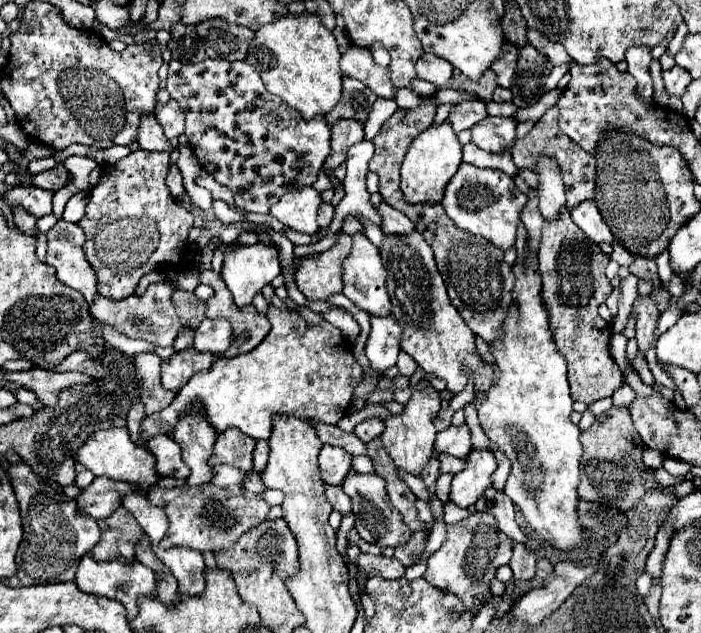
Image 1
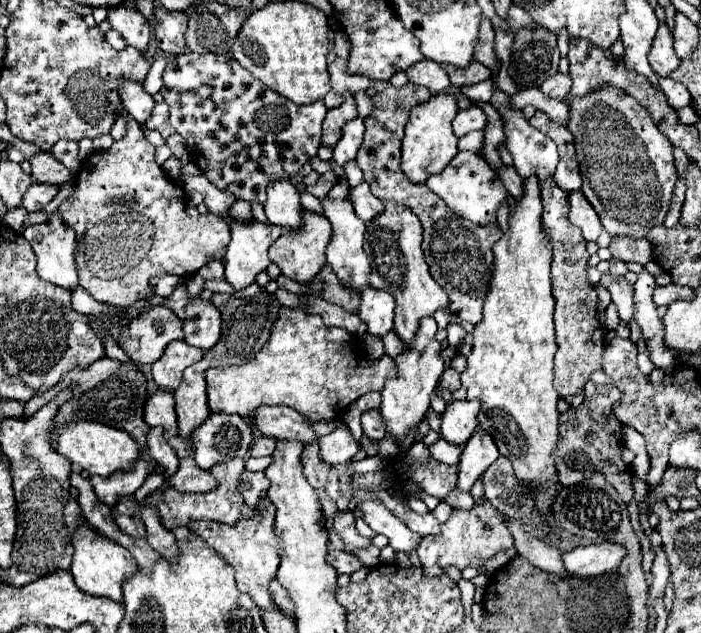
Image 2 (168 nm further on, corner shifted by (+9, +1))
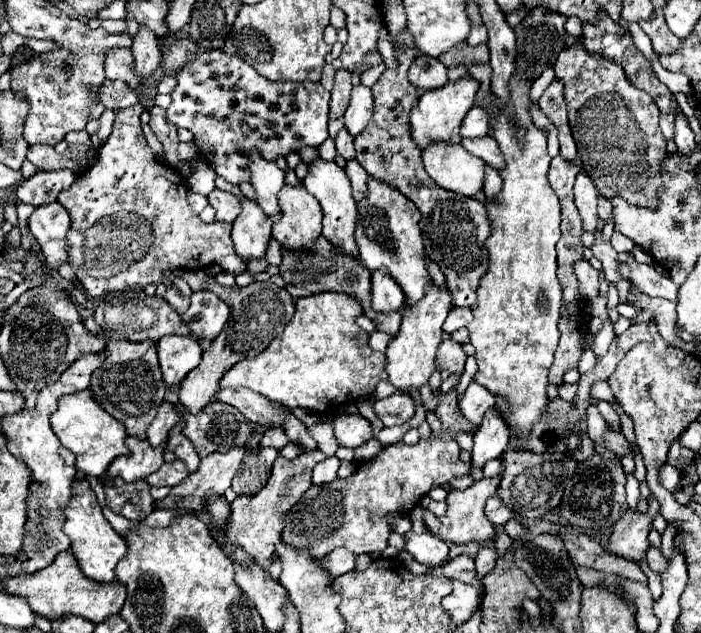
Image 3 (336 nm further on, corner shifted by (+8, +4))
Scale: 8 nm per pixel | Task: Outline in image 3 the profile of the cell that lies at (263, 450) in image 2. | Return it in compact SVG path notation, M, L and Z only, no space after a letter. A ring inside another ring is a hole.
M270 427L270 429L262 435L262 441L260 441L260 447L282 449L284 445L288 445L288 439L286 439L284 429L280 429L280 427Z

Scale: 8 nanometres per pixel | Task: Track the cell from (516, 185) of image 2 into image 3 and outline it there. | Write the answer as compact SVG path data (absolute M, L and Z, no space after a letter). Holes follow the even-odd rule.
M484 135L484 137L474 137L474 139L462 139L460 145L474 157L480 157L486 165L494 167L496 171L504 169L504 155L498 151L494 137Z

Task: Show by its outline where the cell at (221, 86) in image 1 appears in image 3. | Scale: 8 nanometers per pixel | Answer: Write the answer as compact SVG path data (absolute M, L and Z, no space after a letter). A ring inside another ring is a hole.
M214 49L214 51L204 51L198 53L198 59L194 59L194 63L186 63L186 67L182 67L182 71L178 71L176 75L176 89L170 93L172 95L172 105L168 107L166 119L170 123L174 123L176 127L184 127L194 135L194 143L198 145L198 153L202 155L202 159L216 171L216 175L220 175L224 181L232 183L232 185L240 185L240 183L250 183L250 169L248 169L248 153L250 151L258 151L264 159L268 161L278 161L278 157L288 157L290 153L298 153L302 147L320 147L326 139L328 139L328 103L330 103L330 93L320 85L320 83L274 83L264 79L262 75L258 75L254 71L254 67L250 67L248 63L244 63L238 55L228 55L222 49Z

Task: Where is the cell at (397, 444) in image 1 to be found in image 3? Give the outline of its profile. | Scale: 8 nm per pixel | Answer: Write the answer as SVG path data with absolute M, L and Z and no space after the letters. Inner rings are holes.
M430 285L424 299L414 307L404 307L402 325L398 337L386 349L386 373L388 381L398 387L400 393L410 395L412 389L420 389L428 383L430 375L436 371L436 351L442 343L442 323L452 307L452 297L446 289Z

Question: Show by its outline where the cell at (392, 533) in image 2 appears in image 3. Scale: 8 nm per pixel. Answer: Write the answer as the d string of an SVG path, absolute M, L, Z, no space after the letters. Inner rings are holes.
M408 531L404 535L404 551L408 551L417 561L426 567L435 567L446 561L449 546L446 542L432 533L415 534Z

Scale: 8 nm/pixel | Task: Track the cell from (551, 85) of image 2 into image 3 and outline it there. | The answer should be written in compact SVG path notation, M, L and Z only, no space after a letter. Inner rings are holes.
M582 43L564 49L554 63L556 79L564 85L564 99L568 107L568 121L572 129L572 137L578 145L578 155L582 159L582 171L590 175L598 193L606 199L620 195L628 203L636 207L656 209L658 207L658 187L662 187L662 159L666 157L666 141L660 133L658 119L660 109L652 101L646 91L636 89L624 75L622 67L612 63L610 59L592 55L584 51Z

